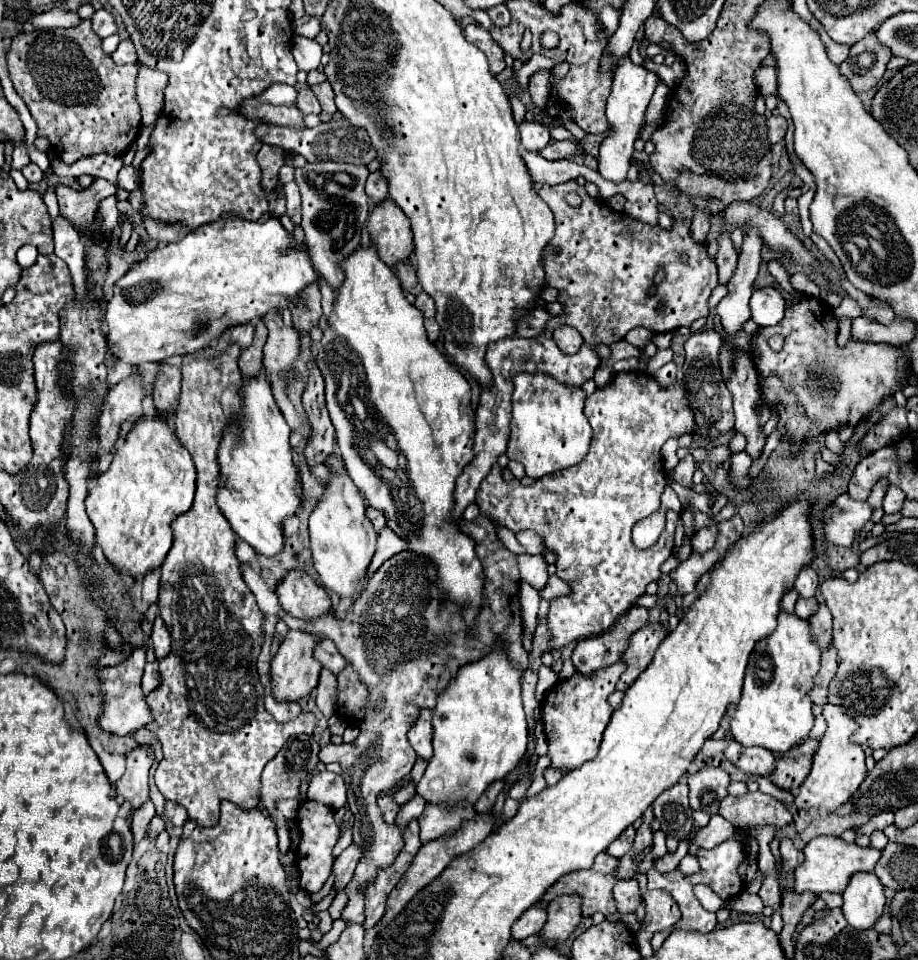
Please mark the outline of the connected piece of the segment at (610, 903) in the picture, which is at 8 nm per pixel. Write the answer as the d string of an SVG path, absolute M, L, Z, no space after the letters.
M600 853L594 859L594 865L588 871L572 871L564 875L556 885L552 885L546 895L542 897L540 905L546 907L556 895L566 895L566 893L578 893L582 897L582 915L590 917L596 911L604 915L616 913L614 897L612 897L612 887L616 885L614 879L614 869L616 869L618 859Z

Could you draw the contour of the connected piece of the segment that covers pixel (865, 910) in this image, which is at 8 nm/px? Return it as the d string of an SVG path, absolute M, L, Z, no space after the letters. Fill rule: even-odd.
M856 873L856 877L850 879L850 885L842 895L842 911L846 921L858 931L874 929L886 903L884 887L878 877L874 873Z

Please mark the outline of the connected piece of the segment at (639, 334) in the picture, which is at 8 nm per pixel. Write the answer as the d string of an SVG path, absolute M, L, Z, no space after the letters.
M636 327L636 329L632 329L630 333L626 333L626 337L624 337L624 341L628 341L630 345L634 345L634 347L644 347L646 343L650 343L650 339L652 339L652 333L648 331L648 329L644 329L644 327Z

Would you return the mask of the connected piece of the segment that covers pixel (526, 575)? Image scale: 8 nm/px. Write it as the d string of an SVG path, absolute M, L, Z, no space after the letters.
M518 555L518 567L520 577L530 583L536 591L542 591L548 583L548 565L544 561L544 555Z

